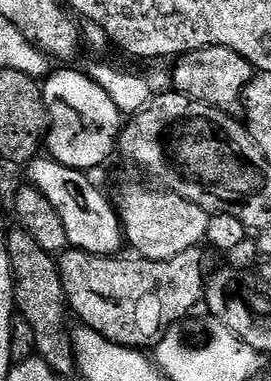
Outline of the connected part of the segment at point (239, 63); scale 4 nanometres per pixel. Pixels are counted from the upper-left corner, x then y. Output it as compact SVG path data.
M211 44L208 48L199 48L187 52L175 61L171 87L189 100L201 100L212 108L222 110L228 116L239 117L246 86L251 82L254 69L242 54L230 50L221 44Z

